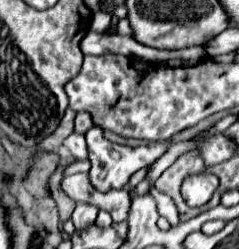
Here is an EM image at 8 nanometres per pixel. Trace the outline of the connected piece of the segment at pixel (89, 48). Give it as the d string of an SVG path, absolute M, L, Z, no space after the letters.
M89 31L83 37L81 51L85 55L105 55L105 53L129 55L129 57L135 57L149 65L169 61L169 59L205 59L207 57L203 47L187 47L187 49L179 49L179 51L159 51L159 49L141 45L133 37L107 35L107 33L95 33L95 31Z

